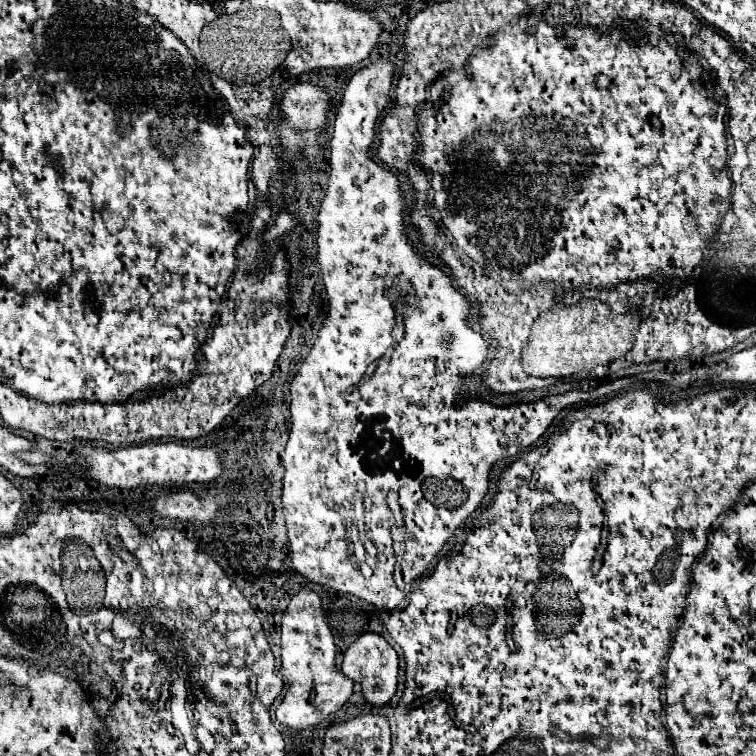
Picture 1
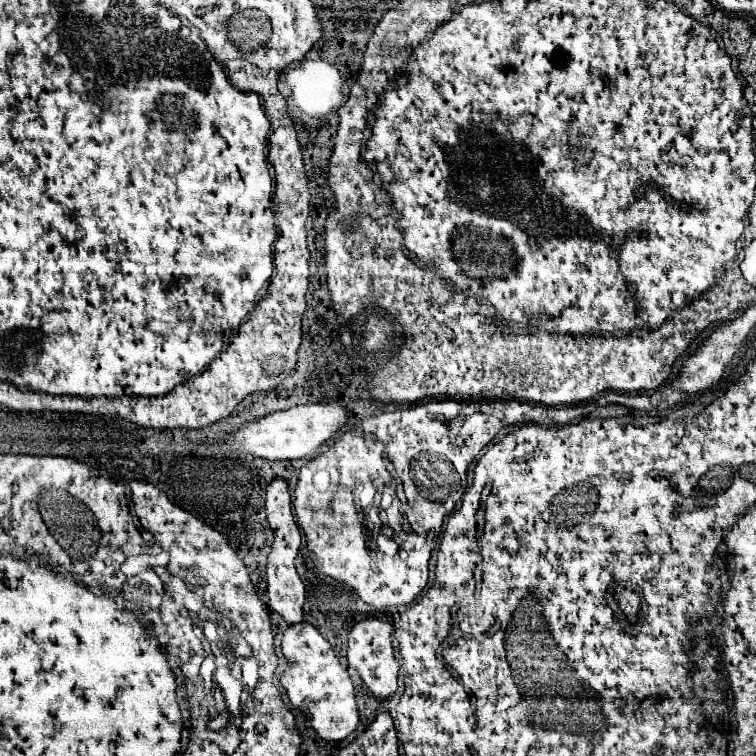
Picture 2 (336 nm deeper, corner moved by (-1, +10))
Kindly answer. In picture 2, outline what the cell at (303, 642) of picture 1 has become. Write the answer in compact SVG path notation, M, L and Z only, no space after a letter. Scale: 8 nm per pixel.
M296 623L284 631L282 653L290 665L284 671L280 683L286 689L292 707L300 709L306 715L314 731L324 741L342 741L352 735L358 725L354 685L346 667L342 667L338 657L334 655L332 645L310 623Z

